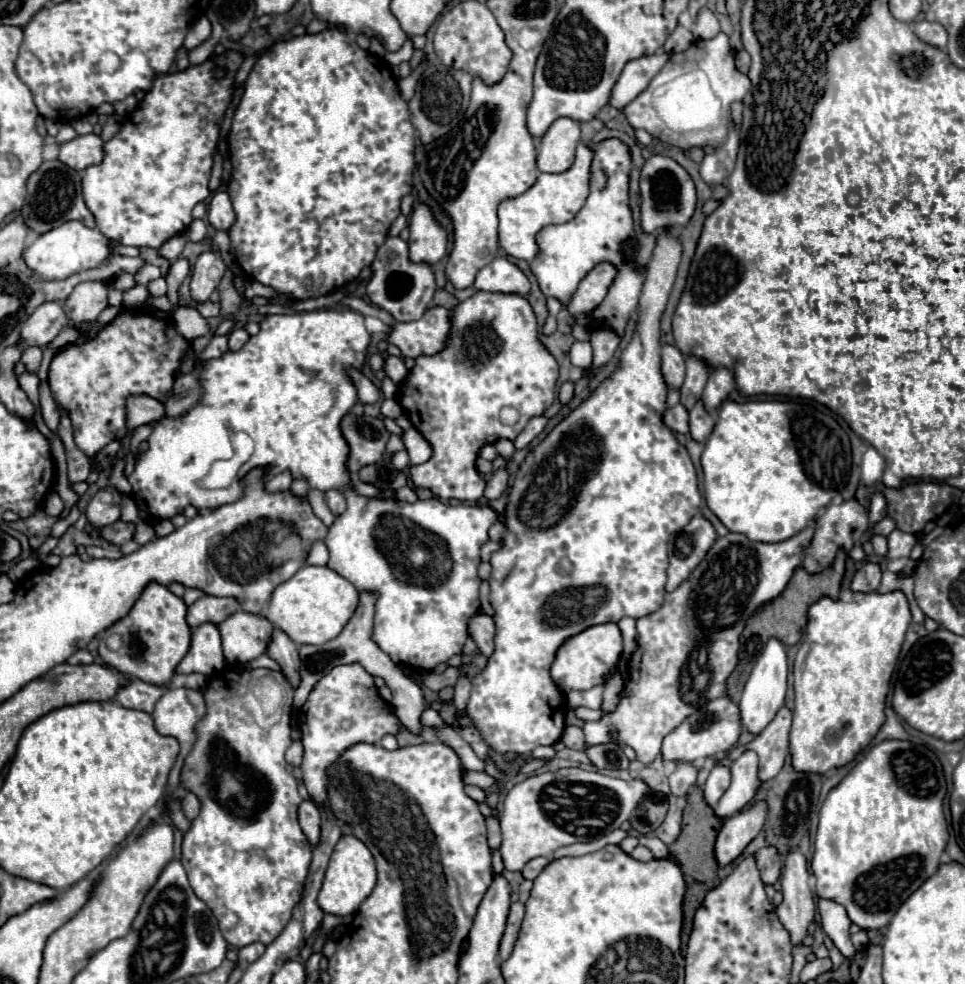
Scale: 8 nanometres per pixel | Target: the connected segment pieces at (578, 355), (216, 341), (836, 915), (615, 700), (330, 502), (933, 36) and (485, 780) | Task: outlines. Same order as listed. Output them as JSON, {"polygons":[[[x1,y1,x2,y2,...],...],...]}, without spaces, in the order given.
{"polygons":[[[573,343,571,347,571,363,581,369,589,369,593,365,593,349,589,343]],[[228,334,223,336,214,336,210,340,207,348,199,355,197,361,203,363,209,359,220,357,228,350]],[[819,899,817,909,821,913,823,931,833,939,833,943,839,947,839,951,847,959,853,961,855,959,855,947,851,945,851,939,849,939,851,919,847,917,845,907,835,903,835,901,831,901,831,899]],[[617,671,611,681,605,685,605,691,603,691,603,705,601,705,601,711,603,713,611,713,617,709,619,705,619,695,623,691,623,685,625,685,625,679,621,675,621,671]],[[327,491,325,493,325,503,327,503,327,507,331,509,333,515,341,515,345,511,345,507,347,507,345,497,339,491]],[[921,19,921,21,915,23,915,35,923,43,933,45,937,49,945,49,945,45,947,45,947,31,939,23,931,23,931,21]],[[469,771,469,785,477,785,477,787,481,787,481,789,491,789,491,787,495,785,495,781,493,781,493,777,487,775,485,771,481,771,481,773]]]}

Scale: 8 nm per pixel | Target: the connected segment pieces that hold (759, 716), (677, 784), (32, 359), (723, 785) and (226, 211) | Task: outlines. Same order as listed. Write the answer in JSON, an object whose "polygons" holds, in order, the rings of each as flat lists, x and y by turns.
{"polygons":[[[769,639,759,661,755,663,749,681,743,689,743,697,741,697,741,721,743,727,749,729,751,733,759,735,769,721,777,715,777,711,783,707,785,703,785,691,787,691,787,649,779,639]],[[675,761,675,771,669,775,669,785,673,795,687,795,689,789,695,785,697,779,697,765]],[[33,347,33,349,29,349,29,351,25,351,25,355,23,355,23,363,25,363,25,367,27,367,27,371,37,371,39,369,39,365,41,365,41,359,43,359,43,351,41,349,37,349,37,347]],[[725,765,713,767,713,771,707,777,707,783,703,785,705,799,707,799,707,803,711,807,715,807,719,803,721,795,727,791,729,783,731,783,731,771,729,771,729,767,725,767]],[[215,191,211,201,209,201,209,223,215,227,215,229,229,229,233,225,233,219,235,219,235,213,233,213,233,207,231,207,231,199,225,191]]]}

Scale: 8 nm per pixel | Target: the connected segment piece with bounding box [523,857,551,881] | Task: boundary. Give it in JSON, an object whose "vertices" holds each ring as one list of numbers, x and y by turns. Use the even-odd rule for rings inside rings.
{"vertices":[[541,857,541,859,533,859,533,861,529,861,525,867,523,867,523,877,525,879,535,879,547,865,551,863,551,859,549,857]]}

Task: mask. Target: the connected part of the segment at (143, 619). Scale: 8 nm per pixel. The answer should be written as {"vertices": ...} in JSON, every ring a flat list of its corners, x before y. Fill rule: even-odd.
{"vertices":[[149,583,141,597,135,601,129,615,125,615,107,631,101,633,99,655,109,667,115,667,121,675,129,679,137,677,157,687,169,685,179,661,185,657,191,645,191,627,187,625,185,617,187,605,183,603,181,597,171,593,165,585],[111,635,117,635,121,639,121,645,117,649,109,649,107,645,107,639]]}

